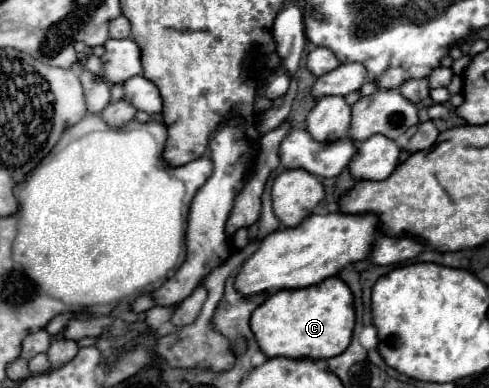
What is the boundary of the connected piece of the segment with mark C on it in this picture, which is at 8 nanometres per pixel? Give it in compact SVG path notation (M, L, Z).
M329 277L305 289L281 289L251 315L251 331L267 357L329 359L341 355L351 341L353 327L353 295L339 277Z

